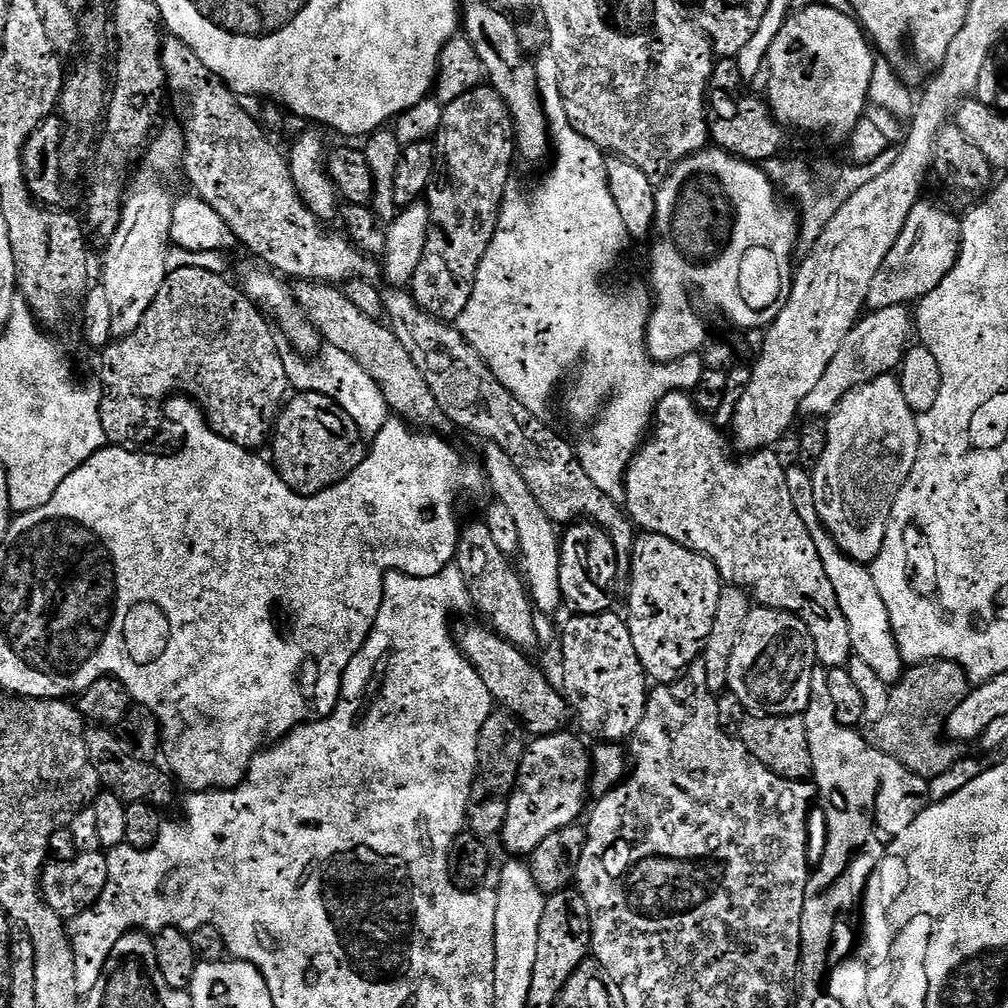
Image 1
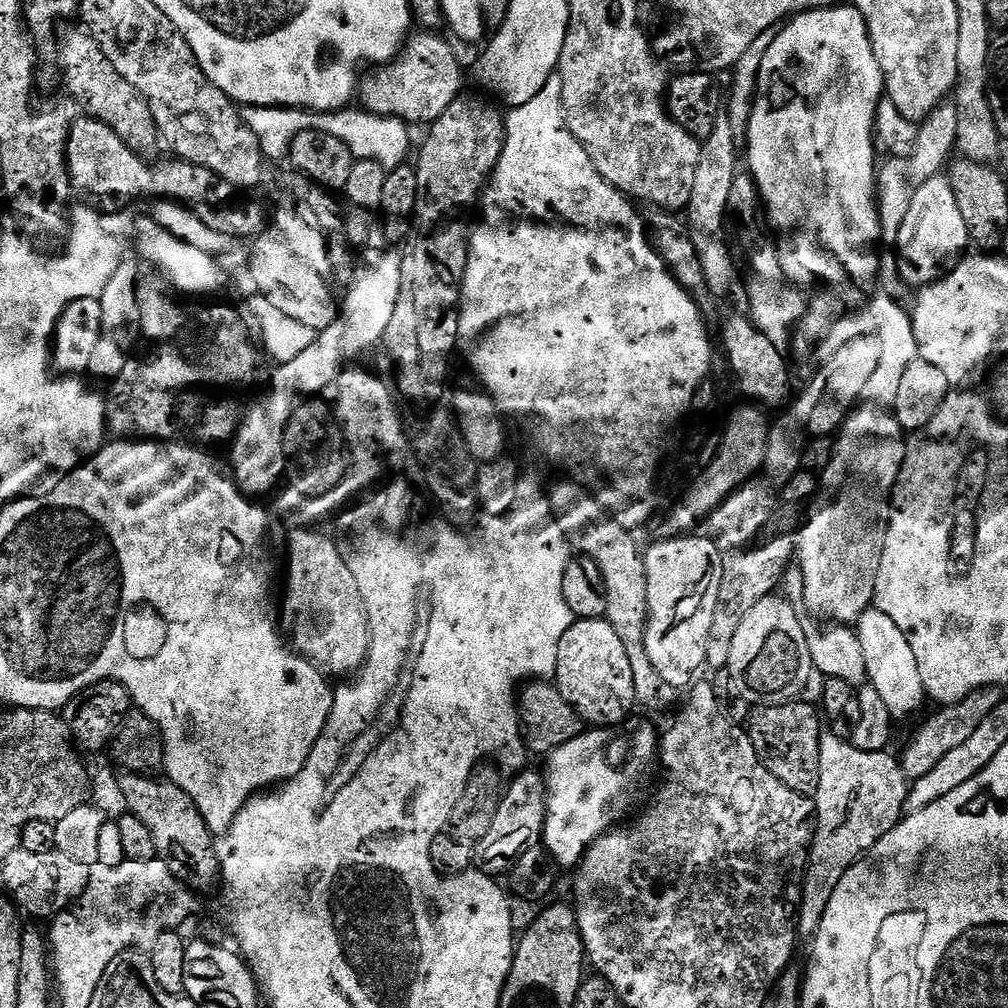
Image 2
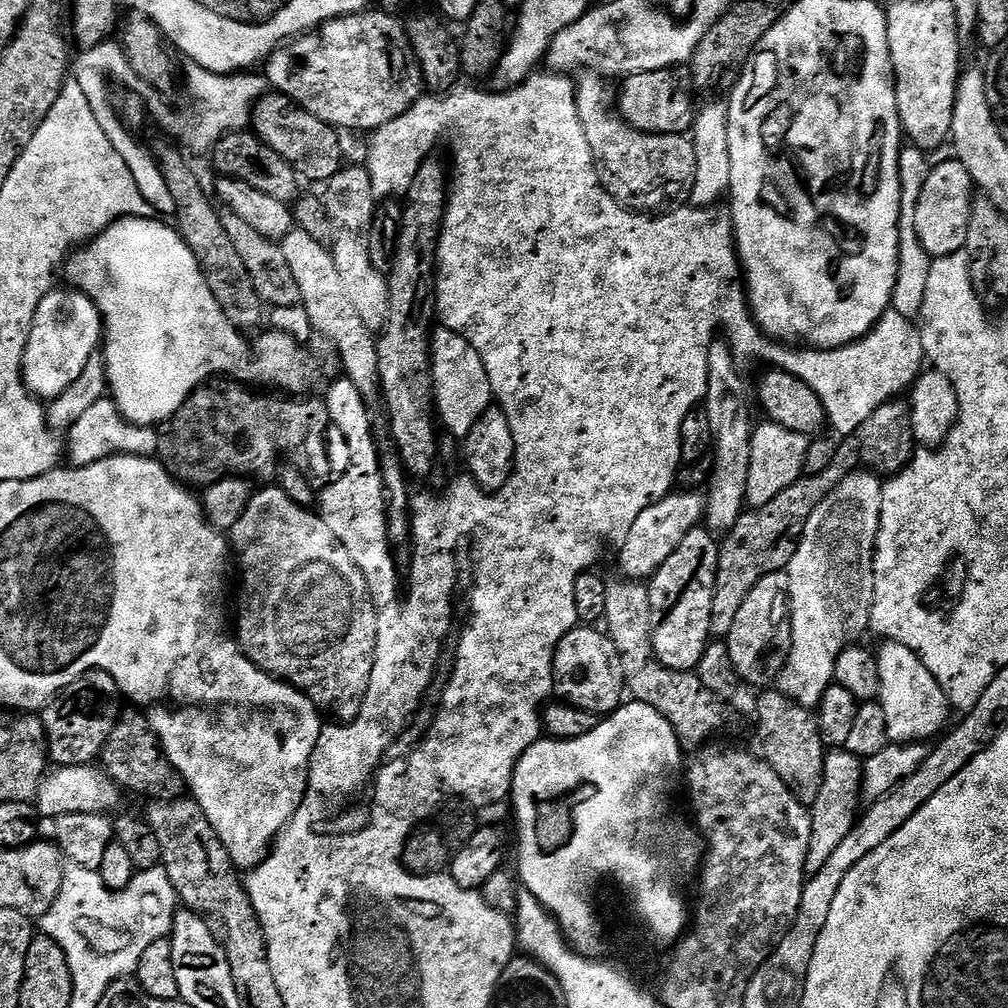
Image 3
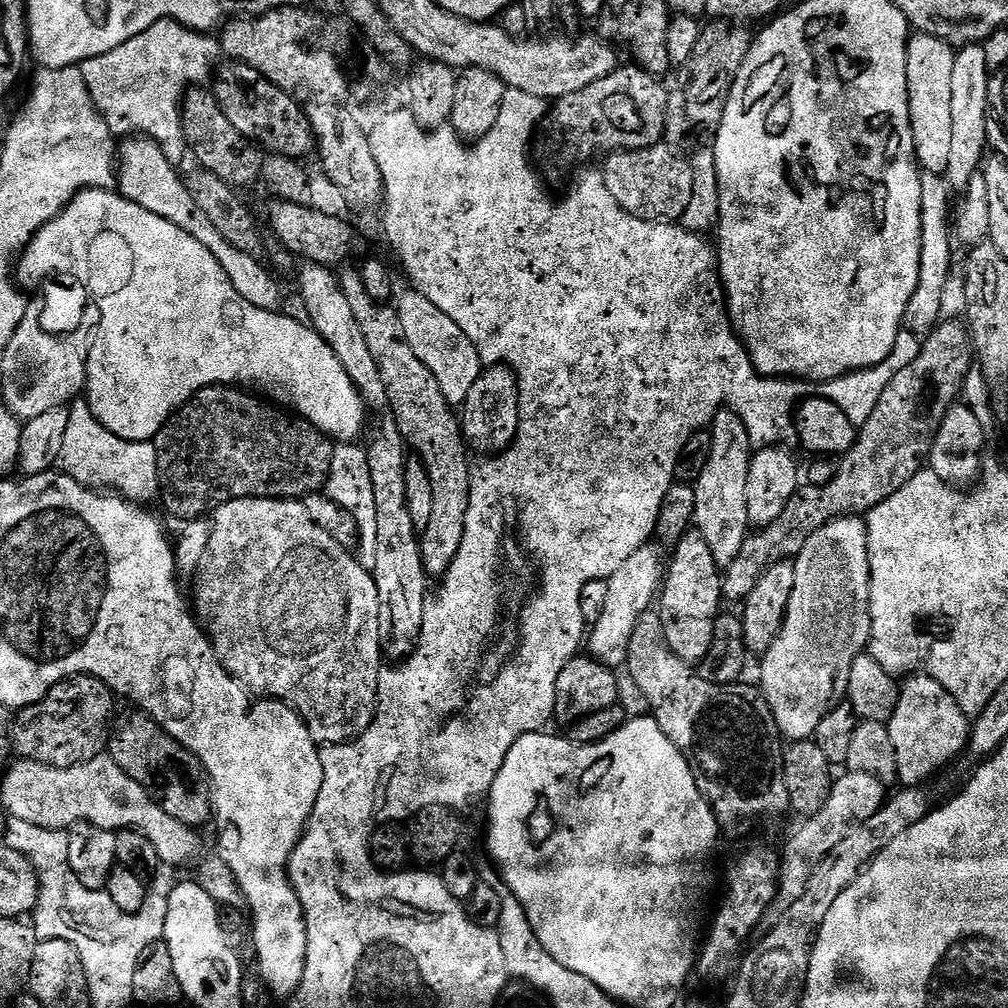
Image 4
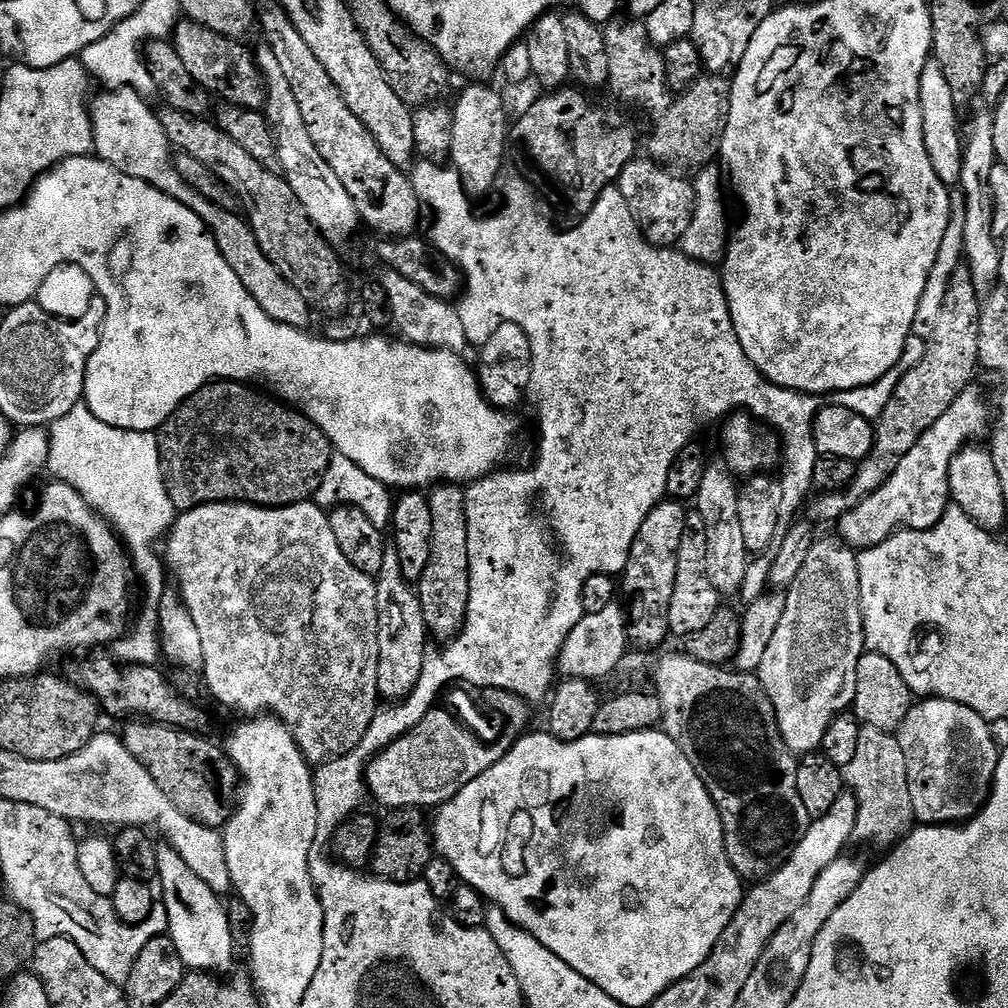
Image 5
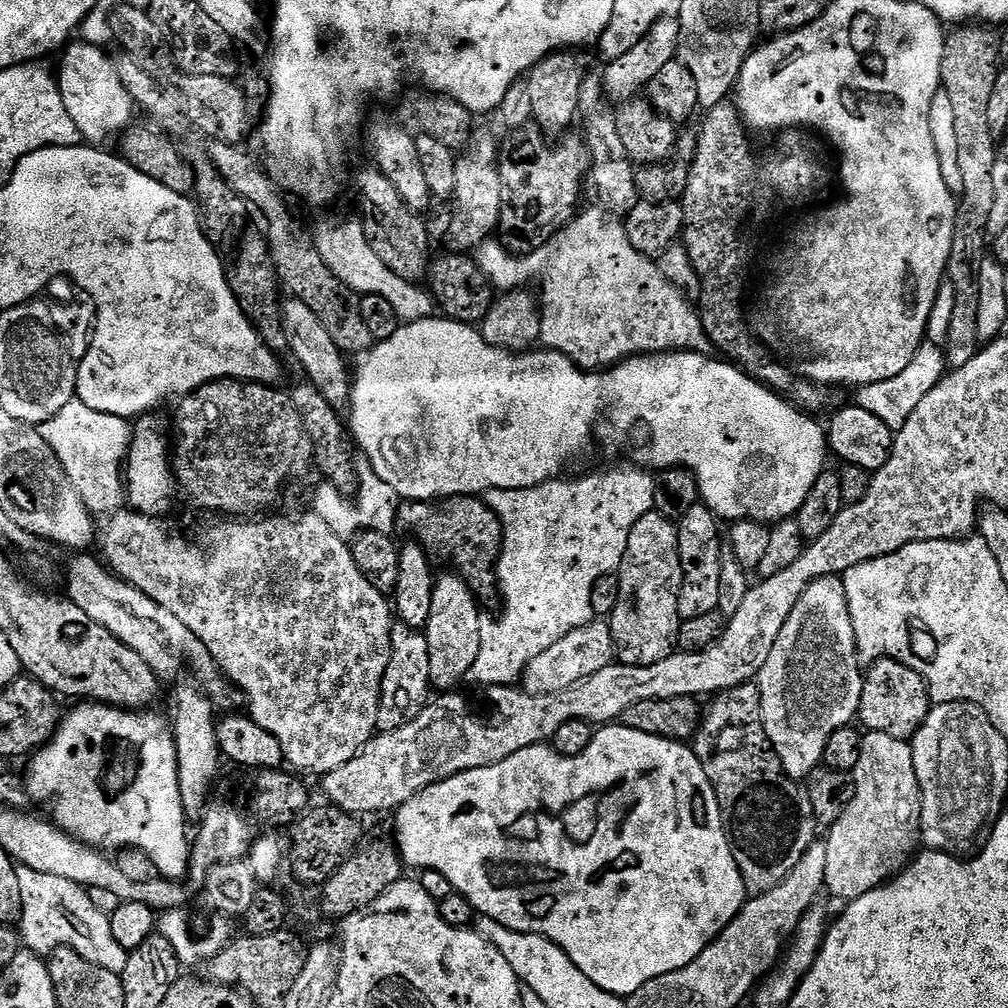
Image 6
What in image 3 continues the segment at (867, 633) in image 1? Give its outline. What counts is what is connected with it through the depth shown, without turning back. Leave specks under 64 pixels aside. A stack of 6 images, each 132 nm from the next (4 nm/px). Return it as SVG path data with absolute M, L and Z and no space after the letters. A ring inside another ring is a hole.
M891 642L881 645L880 652L875 653L880 678L878 703L886 714L889 741L893 744L919 744L928 742L931 736L939 737L945 731L944 723L950 713L950 705L942 686L938 686L934 674L926 670L914 650Z

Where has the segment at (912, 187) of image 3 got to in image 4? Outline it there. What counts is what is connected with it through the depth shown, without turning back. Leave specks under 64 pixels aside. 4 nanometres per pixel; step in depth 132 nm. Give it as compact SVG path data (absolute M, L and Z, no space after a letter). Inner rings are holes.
M923 171L922 182L922 250L919 258L919 282L903 314L903 327L910 332L926 334L941 317L942 290L952 275L952 230L950 227L950 187L947 179L938 173Z

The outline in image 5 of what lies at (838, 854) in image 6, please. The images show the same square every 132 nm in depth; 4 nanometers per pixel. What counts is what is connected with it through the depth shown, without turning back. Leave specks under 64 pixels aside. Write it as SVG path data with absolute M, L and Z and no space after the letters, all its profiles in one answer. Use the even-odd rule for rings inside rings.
M861 727L858 734L858 751L854 762L846 769L846 784L853 792L857 806L855 839L877 844L883 850L900 843L917 823L914 806L910 802L910 782L906 774L906 758L899 739L882 728Z

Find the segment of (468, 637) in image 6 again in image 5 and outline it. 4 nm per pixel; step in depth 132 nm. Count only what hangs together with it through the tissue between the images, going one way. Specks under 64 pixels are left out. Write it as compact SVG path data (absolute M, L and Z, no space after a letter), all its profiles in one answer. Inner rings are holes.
M447 482L435 485L427 493L431 519L430 562L426 565L426 574L422 574L420 579L418 595L424 624L428 627L428 635L433 641L447 642L456 639L468 616L470 554L464 494L465 489L461 485Z

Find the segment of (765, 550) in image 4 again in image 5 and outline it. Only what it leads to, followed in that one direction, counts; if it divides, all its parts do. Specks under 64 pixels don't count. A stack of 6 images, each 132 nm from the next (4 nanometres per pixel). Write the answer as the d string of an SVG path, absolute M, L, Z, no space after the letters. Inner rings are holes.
M961 262L953 272L946 286L942 308L939 311L938 322L935 323L934 332L927 338L922 362L914 366L898 382L894 389L894 398L886 402L886 410L874 422L876 433L870 454L865 460L859 461L856 476L850 486L843 492L817 495L811 501L813 521L832 520L838 522L858 502L865 500L878 486L890 478L890 474L898 466L898 462L946 414L946 410L954 404L954 398L969 391L972 379L980 368L980 355L978 354L978 322L980 321L980 306L982 297L975 290L971 278L971 270L966 263Z

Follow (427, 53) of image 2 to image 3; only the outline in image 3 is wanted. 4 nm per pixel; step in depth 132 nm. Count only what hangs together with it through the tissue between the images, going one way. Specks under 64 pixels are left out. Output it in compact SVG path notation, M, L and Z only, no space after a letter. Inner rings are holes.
M365 10L355 16L340 16L321 24L318 34L305 34L295 41L296 56L280 50L267 61L266 80L277 93L304 108L314 118L337 130L353 128L371 133L406 114L425 95L424 75L408 41L408 29L388 10Z

